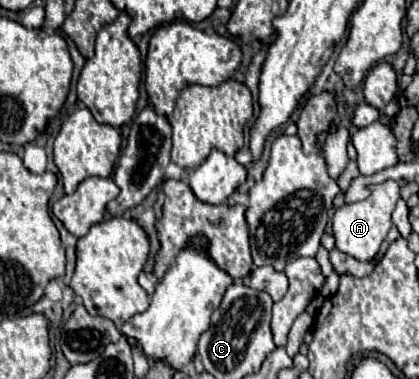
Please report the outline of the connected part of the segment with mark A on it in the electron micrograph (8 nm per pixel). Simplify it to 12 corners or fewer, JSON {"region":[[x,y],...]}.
{"region":[[400,186],[344,204],[332,218],[336,248],[372,260],[392,228]]}

